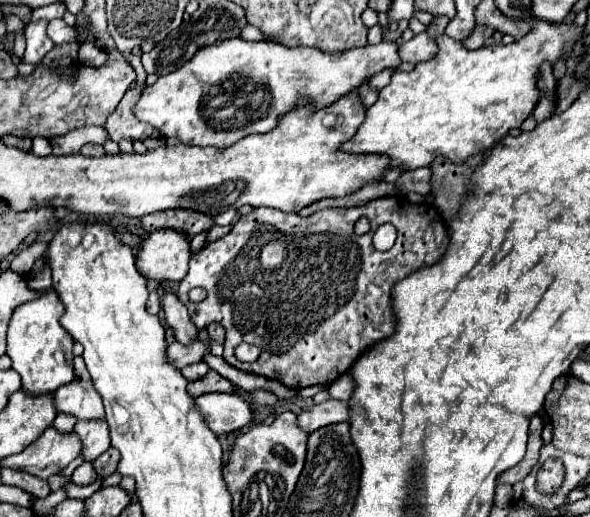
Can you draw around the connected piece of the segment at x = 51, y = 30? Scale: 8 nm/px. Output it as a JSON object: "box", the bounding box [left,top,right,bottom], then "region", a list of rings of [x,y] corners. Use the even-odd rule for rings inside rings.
{"box":[48,20,76,44],"region":[[[52,20],[48,24],[48,36],[52,38],[54,44],[64,44],[64,42],[74,42],[76,40],[76,30],[66,26],[64,20]]]}

